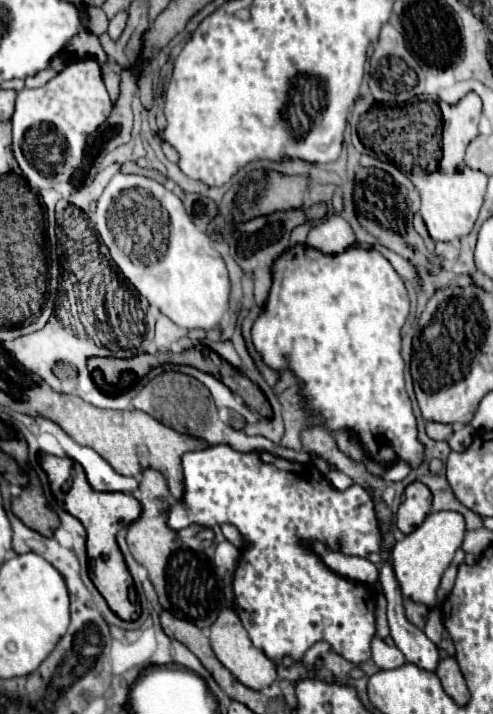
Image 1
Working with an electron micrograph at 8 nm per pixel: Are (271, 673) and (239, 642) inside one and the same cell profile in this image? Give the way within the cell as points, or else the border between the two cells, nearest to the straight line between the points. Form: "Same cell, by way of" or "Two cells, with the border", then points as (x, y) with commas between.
Same cell, by way of (270, 673)

